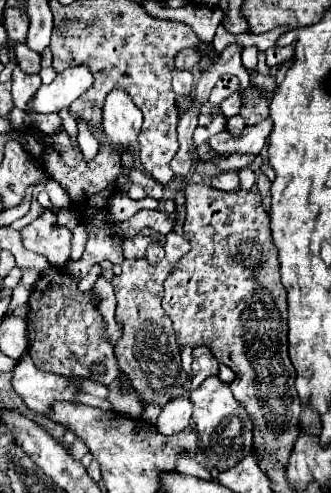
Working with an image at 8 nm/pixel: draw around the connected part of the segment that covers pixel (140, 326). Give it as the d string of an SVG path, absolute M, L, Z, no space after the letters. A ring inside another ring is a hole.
M173 232L167 234L165 242L165 258L157 264L149 264L147 260L129 260L123 262L123 274L112 280L117 298L117 310L115 320L121 324L121 338L115 346L115 356L119 360L119 370L125 372L131 380L131 386L137 388L141 394L141 400L145 404L145 420L155 424L157 414L163 410L163 406L175 398L179 398L185 388L189 386L187 372L181 366L179 356L179 344L175 340L175 332L171 326L171 318L161 308L163 300L163 282L173 272L177 262L191 250L189 242ZM155 266L155 272L153 272Z

